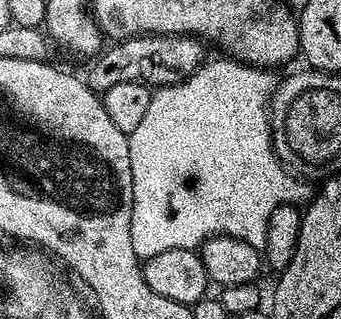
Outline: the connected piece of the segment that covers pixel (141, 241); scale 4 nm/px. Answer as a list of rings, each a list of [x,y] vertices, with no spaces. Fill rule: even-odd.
[[[226,59],[227,61],[206,60],[194,73],[188,77],[158,88],[153,93],[151,104],[147,106],[144,118],[135,127],[133,133],[128,134],[129,150],[131,151],[131,179],[133,180],[133,210],[131,211],[131,247],[139,259],[160,255],[162,251],[172,249],[196,250],[211,237],[234,237],[246,241],[251,247],[261,251],[265,248],[267,239],[267,223],[271,219],[271,211],[280,205],[295,205],[305,207],[313,200],[315,189],[308,180],[290,171],[277,158],[273,151],[273,130],[269,127],[269,99],[275,88],[274,75],[268,68],[257,68],[255,65],[242,61]]]

